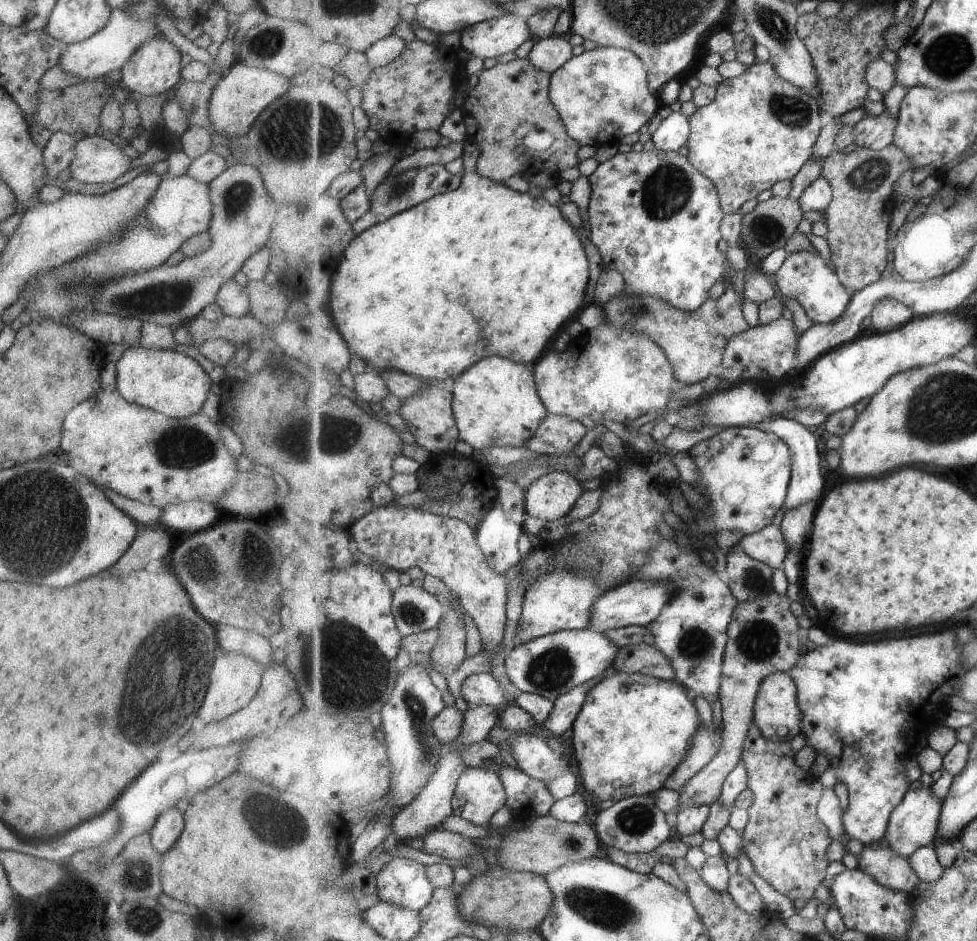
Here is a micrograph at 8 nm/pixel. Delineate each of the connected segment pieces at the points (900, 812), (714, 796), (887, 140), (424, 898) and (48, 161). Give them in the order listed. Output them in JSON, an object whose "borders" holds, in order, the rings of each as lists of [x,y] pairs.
{"borders":[[[[933,783],[928,786],[916,785],[907,791],[903,802],[894,810],[885,838],[891,848],[901,856],[910,857],[919,848],[934,843],[938,837],[938,824],[944,802],[937,796]]],[[[775,591],[739,602],[728,626],[728,643],[722,664],[719,699],[723,708],[724,730],[722,747],[713,761],[698,772],[680,791],[680,810],[703,805],[711,806],[719,801],[722,788],[729,773],[742,761],[750,726],[754,724],[755,707],[762,682],[770,674],[790,671],[801,658],[801,642],[804,640],[799,620],[791,610],[787,595]]],[[[886,108],[880,115],[867,115],[854,125],[855,146],[881,150],[894,142],[898,118]]],[[[392,858],[378,873],[380,901],[410,911],[423,910],[436,889],[426,867],[412,859]]],[[[61,131],[54,132],[42,148],[44,165],[49,176],[57,176],[68,168],[74,153],[75,139]]]]}

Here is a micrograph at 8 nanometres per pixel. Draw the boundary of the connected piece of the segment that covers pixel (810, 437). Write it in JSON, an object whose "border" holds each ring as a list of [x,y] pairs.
{"border":[[[771,420],[765,421],[760,427],[764,431],[778,434],[783,440],[786,440],[791,447],[794,454],[794,465],[792,468],[792,479],[790,482],[790,488],[788,489],[788,495],[784,504],[784,513],[794,511],[801,505],[807,504],[810,500],[821,500],[823,488],[827,488],[827,472],[828,470],[821,468],[821,454],[819,454],[819,444],[817,444],[817,438],[813,434],[813,428],[804,426],[799,422],[793,420]]]}

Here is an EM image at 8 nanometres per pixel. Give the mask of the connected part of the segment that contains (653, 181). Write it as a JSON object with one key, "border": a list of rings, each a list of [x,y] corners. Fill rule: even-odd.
{"border":[[[657,148],[652,151],[631,151],[628,153],[617,153],[608,161],[599,165],[599,168],[590,176],[592,182],[592,197],[588,212],[585,215],[586,226],[591,231],[591,241],[598,248],[601,254],[601,266],[609,268],[609,270],[616,270],[622,275],[624,281],[624,291],[629,295],[656,296],[662,298],[665,302],[671,303],[674,307],[687,312],[697,310],[702,304],[707,302],[710,298],[710,290],[721,281],[728,280],[732,287],[737,292],[744,292],[749,271],[747,266],[740,272],[735,270],[732,262],[727,261],[727,256],[717,248],[717,244],[721,242],[722,236],[722,222],[726,217],[726,212],[723,210],[722,198],[720,197],[718,188],[715,183],[706,175],[703,174],[686,155],[678,154],[677,151],[663,152]]]}

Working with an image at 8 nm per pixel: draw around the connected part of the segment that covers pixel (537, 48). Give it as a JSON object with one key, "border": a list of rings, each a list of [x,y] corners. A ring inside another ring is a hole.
{"border":[[[553,34],[535,40],[535,45],[526,58],[537,68],[553,74],[573,57],[571,42],[565,40],[562,35]]]}

